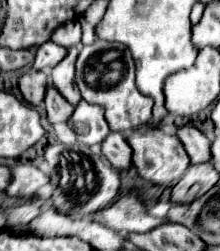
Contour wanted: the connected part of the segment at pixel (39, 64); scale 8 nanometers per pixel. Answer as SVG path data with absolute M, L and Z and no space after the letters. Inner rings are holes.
M46 41L44 45L38 47L36 51L36 59L34 59L34 69L42 71L46 67L54 67L58 65L64 57L66 57L68 49L62 47L62 45L56 45L54 41Z

